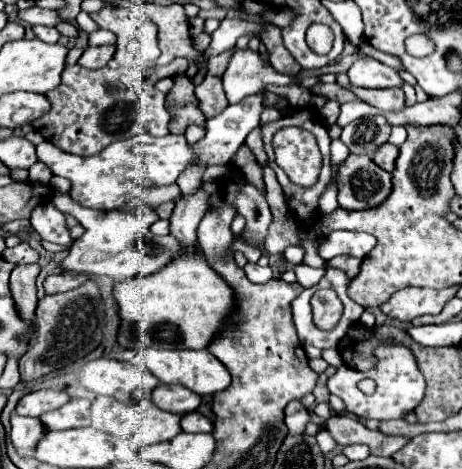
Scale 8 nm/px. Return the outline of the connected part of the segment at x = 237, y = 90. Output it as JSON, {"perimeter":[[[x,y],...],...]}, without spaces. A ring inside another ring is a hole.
{"perimeter":[[[236,48],[222,80],[224,80],[224,90],[226,90],[228,102],[238,104],[242,98],[262,90],[264,84],[268,84],[268,82],[286,86],[286,84],[290,84],[292,78],[286,74],[280,74],[272,66],[268,66],[260,58],[258,52],[252,52],[252,50],[240,52]]]}

